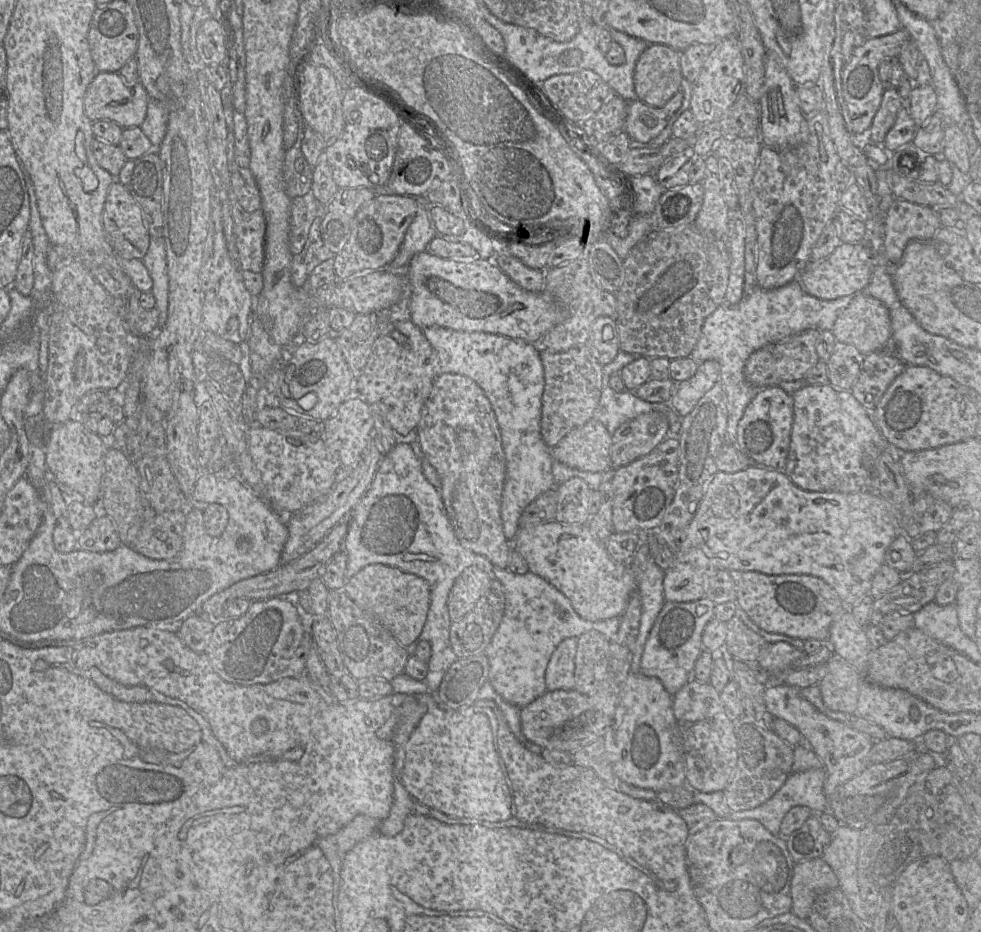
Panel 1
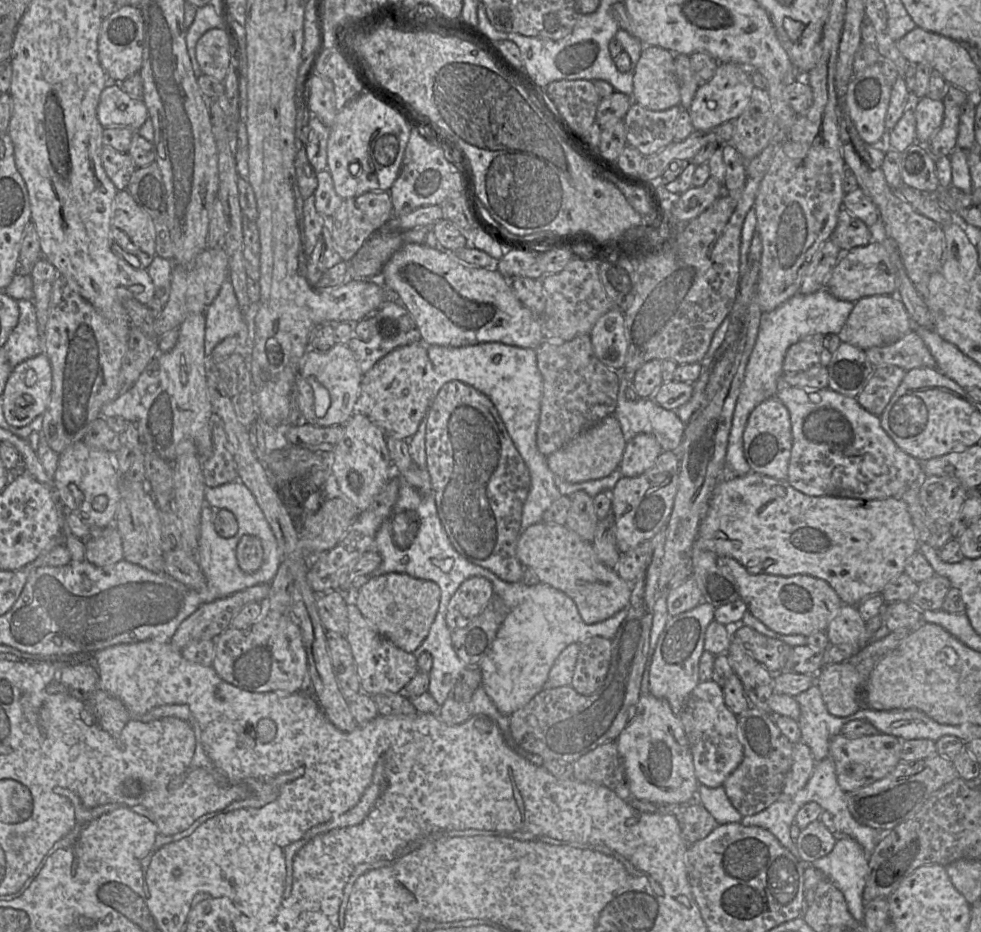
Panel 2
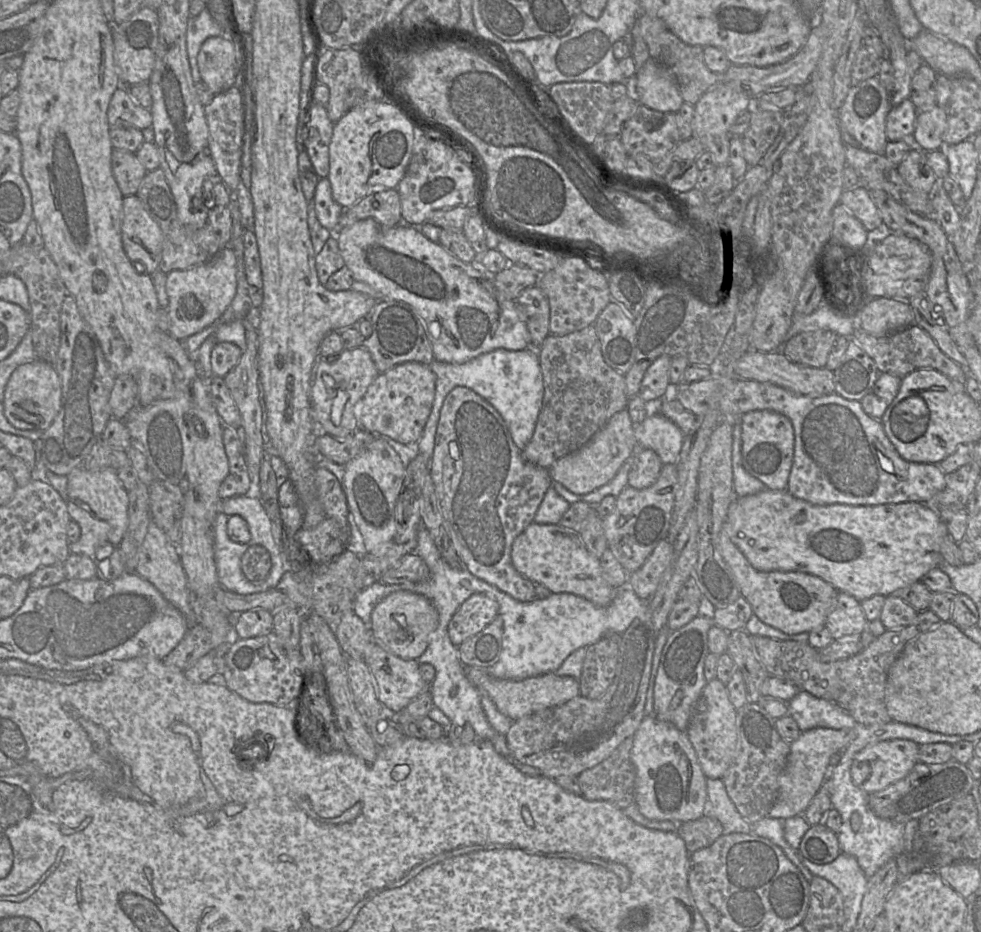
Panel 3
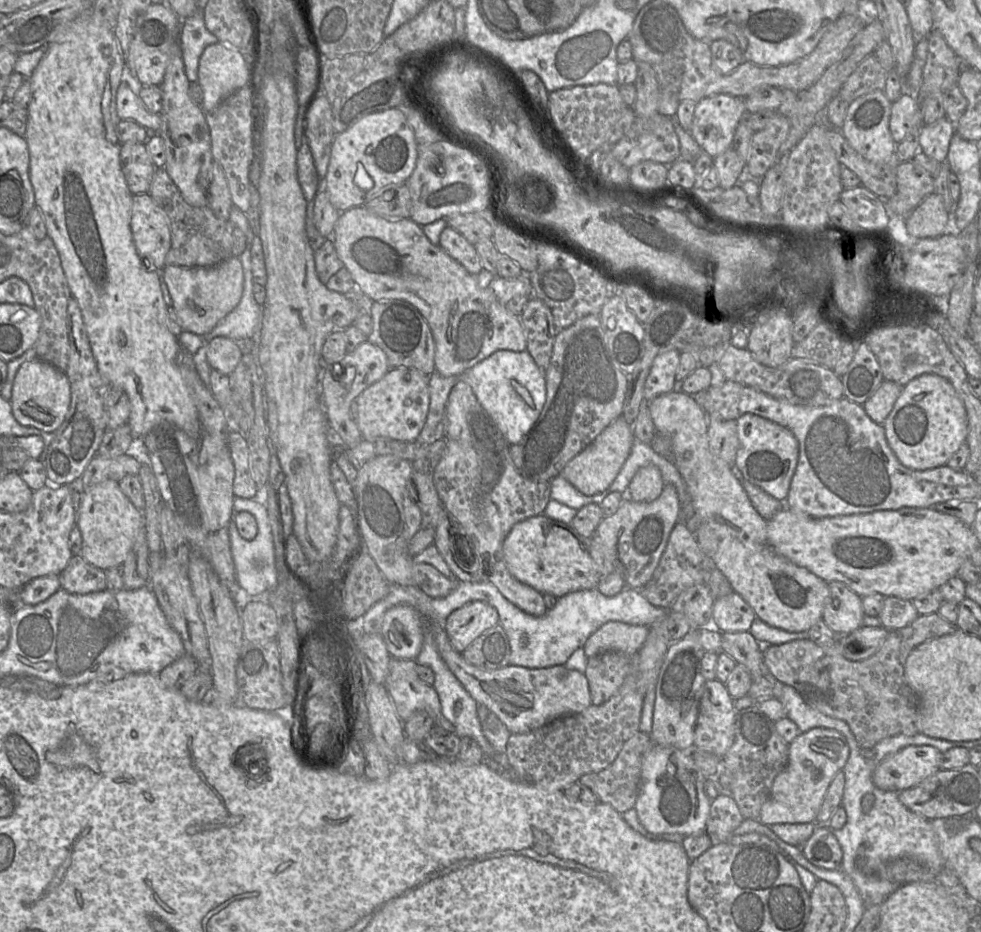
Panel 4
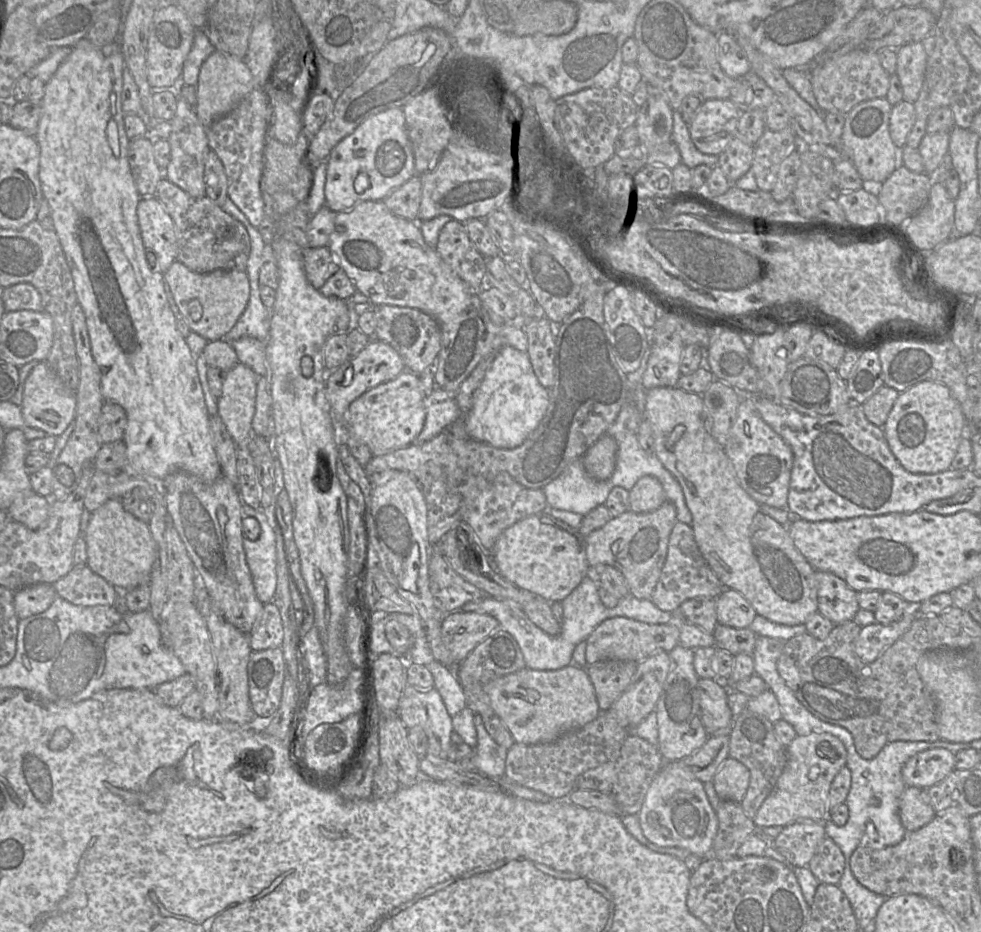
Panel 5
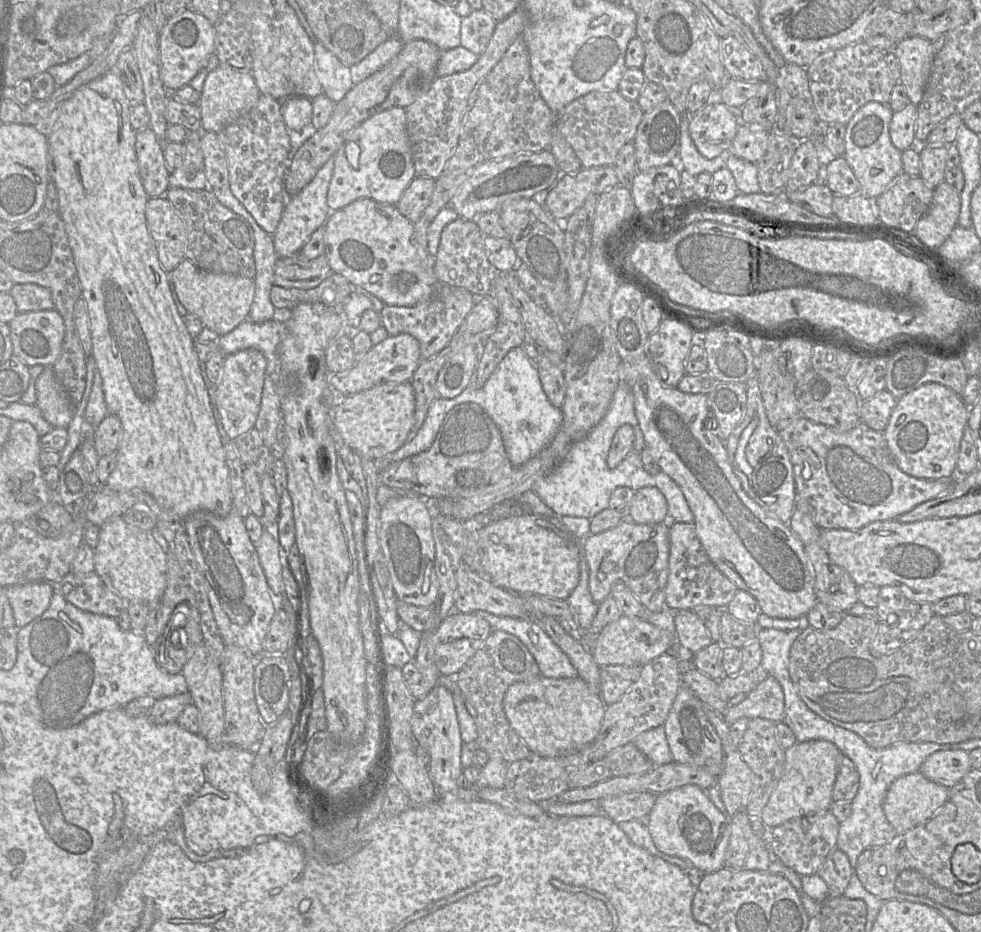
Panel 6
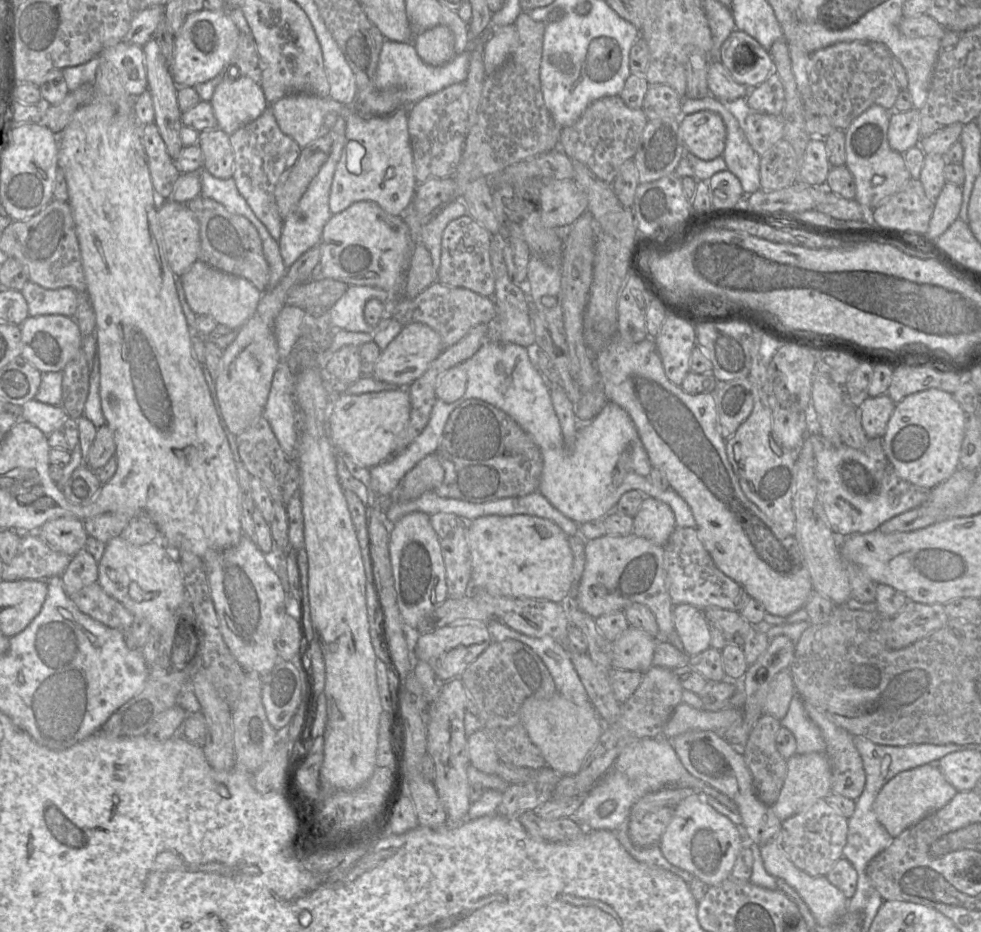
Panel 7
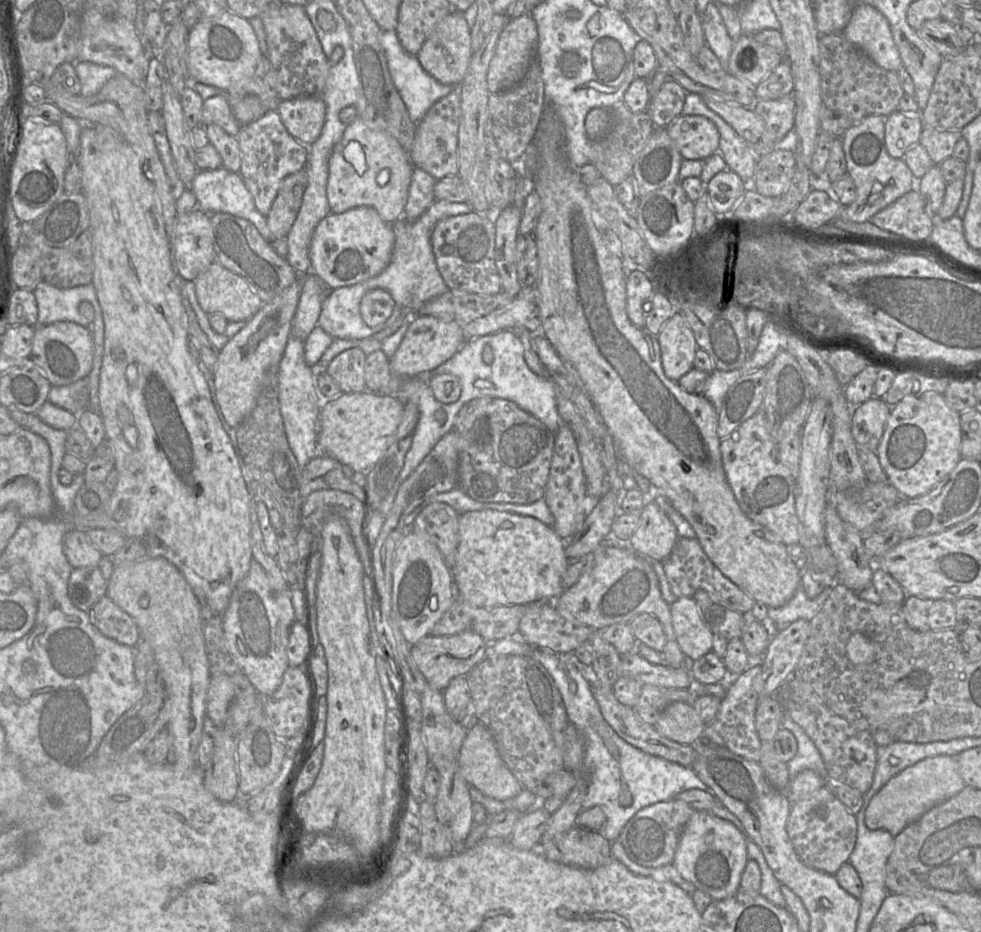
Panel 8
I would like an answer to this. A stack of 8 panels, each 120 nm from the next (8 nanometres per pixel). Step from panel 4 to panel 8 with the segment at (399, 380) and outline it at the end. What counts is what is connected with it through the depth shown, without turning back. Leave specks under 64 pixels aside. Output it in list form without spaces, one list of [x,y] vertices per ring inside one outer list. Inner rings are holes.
[[[365,390],[341,393],[324,400],[318,421],[319,450],[355,471],[367,472],[387,450],[404,414],[404,402],[397,396]]]

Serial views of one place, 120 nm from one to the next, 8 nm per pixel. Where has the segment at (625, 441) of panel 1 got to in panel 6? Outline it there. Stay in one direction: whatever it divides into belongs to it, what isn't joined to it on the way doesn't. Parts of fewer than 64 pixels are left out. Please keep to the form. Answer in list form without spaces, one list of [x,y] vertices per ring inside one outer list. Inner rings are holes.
[[[654,486],[635,491],[629,519],[636,524],[655,525],[669,520],[667,501]]]

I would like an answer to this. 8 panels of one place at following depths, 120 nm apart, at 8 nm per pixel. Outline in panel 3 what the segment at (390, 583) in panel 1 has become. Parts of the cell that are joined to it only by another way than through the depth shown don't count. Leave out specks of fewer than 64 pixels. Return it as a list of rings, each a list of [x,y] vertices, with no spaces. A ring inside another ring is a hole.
[[[399,590],[387,595],[375,606],[369,628],[374,640],[387,652],[416,660],[426,650],[438,622],[439,614],[431,600],[409,590]]]

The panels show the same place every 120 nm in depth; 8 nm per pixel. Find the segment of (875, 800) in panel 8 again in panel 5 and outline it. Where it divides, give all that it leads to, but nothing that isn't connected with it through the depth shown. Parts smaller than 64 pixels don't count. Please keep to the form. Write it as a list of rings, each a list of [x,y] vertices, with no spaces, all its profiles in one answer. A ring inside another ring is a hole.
[[[906,787],[899,803],[899,815],[907,832],[913,832],[929,824],[937,815],[925,790]]]

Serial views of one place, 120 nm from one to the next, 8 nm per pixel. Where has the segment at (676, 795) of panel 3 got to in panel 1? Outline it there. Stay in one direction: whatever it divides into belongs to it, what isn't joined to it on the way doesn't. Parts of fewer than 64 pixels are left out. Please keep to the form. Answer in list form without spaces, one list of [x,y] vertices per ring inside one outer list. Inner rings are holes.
[[[641,671],[627,677],[620,691],[614,720],[605,732],[603,741],[613,772],[623,782],[654,792],[686,785],[682,741],[673,712],[672,696],[659,679],[646,676]]]

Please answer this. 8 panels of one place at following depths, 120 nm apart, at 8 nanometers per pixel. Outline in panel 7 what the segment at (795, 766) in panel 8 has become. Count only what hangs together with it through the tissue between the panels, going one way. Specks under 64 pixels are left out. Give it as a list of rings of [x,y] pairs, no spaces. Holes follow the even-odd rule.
[[[796,693],[791,700],[781,726],[790,730],[796,739],[796,754],[825,752],[826,743],[819,727],[808,717],[802,697]]]

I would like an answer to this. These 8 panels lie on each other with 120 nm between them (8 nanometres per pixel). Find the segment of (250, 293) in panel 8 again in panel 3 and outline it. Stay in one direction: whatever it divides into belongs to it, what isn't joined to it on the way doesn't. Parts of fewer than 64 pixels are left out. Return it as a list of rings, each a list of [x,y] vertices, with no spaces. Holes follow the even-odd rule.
[[[225,246],[204,264],[185,270],[172,270],[166,279],[166,309],[170,319],[168,333],[178,340],[185,340],[216,323],[230,306],[236,290],[237,258],[230,246]]]

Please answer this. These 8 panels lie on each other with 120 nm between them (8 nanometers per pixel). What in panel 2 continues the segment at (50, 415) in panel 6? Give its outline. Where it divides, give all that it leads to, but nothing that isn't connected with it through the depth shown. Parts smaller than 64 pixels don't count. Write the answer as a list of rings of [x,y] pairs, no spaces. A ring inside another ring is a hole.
[[[41,353],[15,366],[8,377],[2,394],[3,415],[8,424],[24,427],[37,416],[43,415],[49,401],[52,388],[52,369],[48,357]]]

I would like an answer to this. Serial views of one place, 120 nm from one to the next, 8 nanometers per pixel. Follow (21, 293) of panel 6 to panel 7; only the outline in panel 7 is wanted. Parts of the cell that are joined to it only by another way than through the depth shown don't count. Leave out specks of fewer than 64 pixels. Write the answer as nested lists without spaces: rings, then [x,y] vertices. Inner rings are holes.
[[[28,281],[20,291],[28,305],[31,317],[40,315],[64,315],[75,319],[80,303],[88,301],[86,293],[78,293],[71,287],[46,289]]]

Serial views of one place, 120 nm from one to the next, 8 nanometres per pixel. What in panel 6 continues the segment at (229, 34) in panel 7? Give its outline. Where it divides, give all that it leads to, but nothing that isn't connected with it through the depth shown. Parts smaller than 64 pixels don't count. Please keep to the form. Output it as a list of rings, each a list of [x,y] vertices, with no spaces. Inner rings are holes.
[[[190,6],[177,16],[168,18],[164,28],[159,33],[161,79],[164,87],[174,93],[189,84],[193,77],[207,65],[209,57],[215,52],[214,24],[202,14],[194,11]]]

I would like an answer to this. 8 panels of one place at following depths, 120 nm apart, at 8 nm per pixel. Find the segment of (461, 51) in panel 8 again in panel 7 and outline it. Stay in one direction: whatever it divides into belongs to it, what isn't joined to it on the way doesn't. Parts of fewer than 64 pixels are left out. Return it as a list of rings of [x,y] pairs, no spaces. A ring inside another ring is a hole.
[[[438,25],[414,36],[413,45],[424,63],[440,66],[455,57],[454,41],[452,31],[447,26]]]

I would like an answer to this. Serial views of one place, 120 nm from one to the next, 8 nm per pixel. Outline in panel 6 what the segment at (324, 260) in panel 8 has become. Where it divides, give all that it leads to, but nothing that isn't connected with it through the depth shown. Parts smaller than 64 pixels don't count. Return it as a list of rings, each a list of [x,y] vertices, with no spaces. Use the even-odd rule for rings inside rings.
[[[362,198],[335,212],[324,223],[325,255],[334,273],[341,274],[386,305],[413,306],[429,298],[437,285],[434,259],[414,240],[414,225],[396,208]]]

